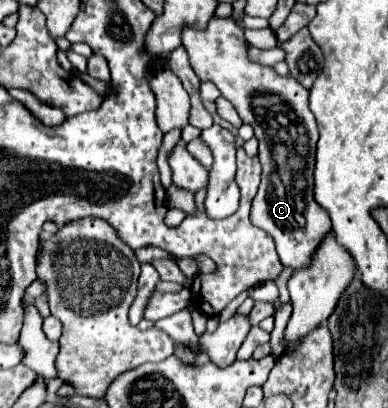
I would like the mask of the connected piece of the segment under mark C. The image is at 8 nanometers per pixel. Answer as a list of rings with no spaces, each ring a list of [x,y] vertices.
[[[228,16],[228,18],[212,18],[210,24],[208,24],[208,30],[204,30],[204,32],[200,32],[200,30],[184,30],[184,32],[182,32],[182,46],[188,50],[190,66],[194,68],[194,72],[198,74],[198,78],[200,78],[200,80],[212,80],[212,82],[218,86],[218,90],[222,92],[222,96],[234,104],[234,108],[236,108],[236,112],[240,114],[242,122],[244,122],[244,124],[250,124],[250,126],[254,128],[254,136],[256,136],[258,142],[260,142],[258,158],[260,158],[260,164],[262,164],[262,182],[260,182],[258,194],[256,194],[256,198],[254,198],[254,202],[252,202],[252,212],[250,212],[252,224],[256,224],[258,228],[266,230],[266,232],[276,240],[276,252],[278,252],[280,262],[282,262],[284,266],[290,266],[290,268],[304,268],[304,266],[308,266],[308,264],[310,264],[310,256],[312,256],[314,250],[318,248],[318,244],[320,244],[320,240],[324,238],[324,234],[330,230],[330,218],[326,216],[326,210],[324,210],[324,208],[318,208],[318,204],[314,204],[314,176],[312,176],[312,174],[314,174],[314,154],[316,154],[318,130],[316,130],[314,114],[312,114],[310,108],[308,108],[308,96],[310,96],[310,92],[308,92],[306,88],[302,88],[302,84],[298,84],[298,80],[294,80],[292,76],[290,76],[290,78],[282,78],[282,76],[276,74],[274,68],[252,62],[252,60],[246,56],[246,52],[248,52],[248,40],[246,40],[246,36],[244,36],[244,28],[242,28],[232,16]]]

